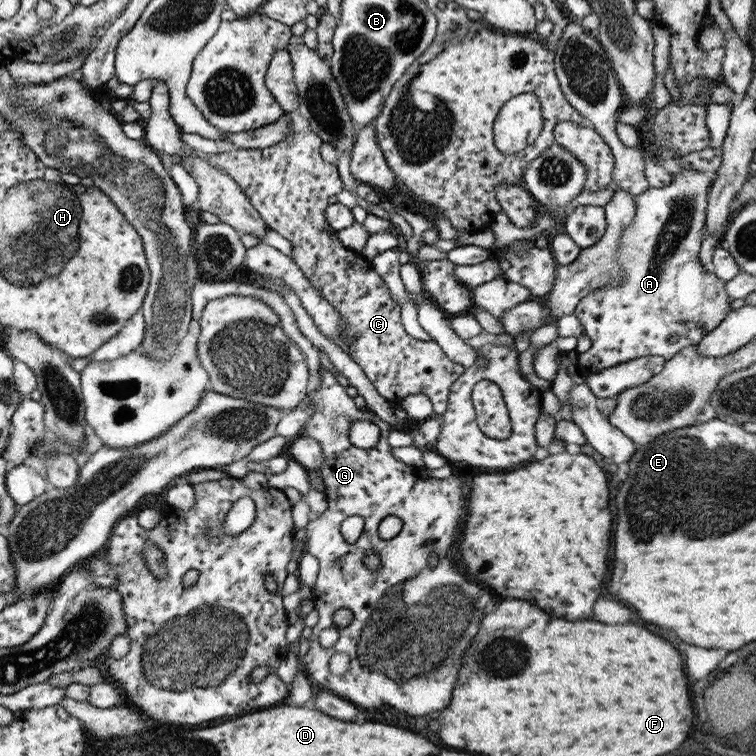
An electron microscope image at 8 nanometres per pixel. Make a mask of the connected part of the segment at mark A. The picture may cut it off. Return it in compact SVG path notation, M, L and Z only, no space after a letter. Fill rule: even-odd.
M689 166L677 170L675 174L671 174L672 181L669 185L663 186L663 188L647 188L644 192L641 192L638 196L633 198L633 204L635 204L635 217L631 219L629 225L623 227L623 233L619 235L619 245L617 245L617 264L623 272L623 281L619 285L611 285L607 283L605 287L595 287L595 289L589 291L585 298L580 298L575 309L573 309L573 316L578 318L579 324L583 326L583 335L589 338L591 347L587 351L578 353L577 366L579 372L584 376L595 374L603 368L609 368L615 366L619 362L625 362L635 357L643 357L649 355L660 356L664 360L673 358L680 349L691 344L697 344L701 341L703 336L706 336L710 330L713 330L715 326L719 324L725 318L725 315L731 310L729 302L731 299L727 296L724 289L724 282L717 278L709 269L706 269L698 257L698 252L701 246L702 238L705 234L705 209L707 206L707 192L710 186L710 181L715 177L713 174L706 173L705 171L693 170ZM675 335L677 340L673 343L667 342L668 337Z

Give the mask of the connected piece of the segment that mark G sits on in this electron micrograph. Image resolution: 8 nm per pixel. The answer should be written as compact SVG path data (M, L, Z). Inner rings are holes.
M321 368L319 388L308 391L308 394L309 405L315 413L303 424L300 436L314 438L321 445L323 462L319 466L319 472L327 508L305 526L303 552L311 554L318 563L315 583L311 589L312 596L309 599L318 613L318 621L311 627L309 648L301 660L303 672L314 690L327 691L359 708L387 706L411 716L441 710L451 698L451 684L459 668L457 660L477 632L479 608L483 616L483 608L493 598L487 588L479 590L477 584L467 580L463 576L463 570L455 566L455 558L449 556L453 544L453 526L457 534L459 518L463 514L463 502L467 498L467 477L457 474L451 474L446 479L423 476L421 469L394 458L391 447L387 444L391 426L371 411L356 408L353 398L345 393L345 388L338 384L331 372ZM353 420L369 420L378 426L379 439L373 447L357 448L349 443L349 426ZM385 516L396 516L402 522L402 528L390 540L380 540L377 537L377 523ZM348 519L363 521L362 530L353 545L345 545L339 532L339 523ZM366 553L376 553L380 563L376 570L366 568ZM429 555L439 556L439 562L435 562L435 566L427 565ZM339 608L351 612L351 623L337 628L339 636L335 644L331 648L323 648L317 642L317 635L323 628L333 627L333 612ZM335 652L344 652L349 656L349 670L342 676L335 676L328 670L329 657Z

